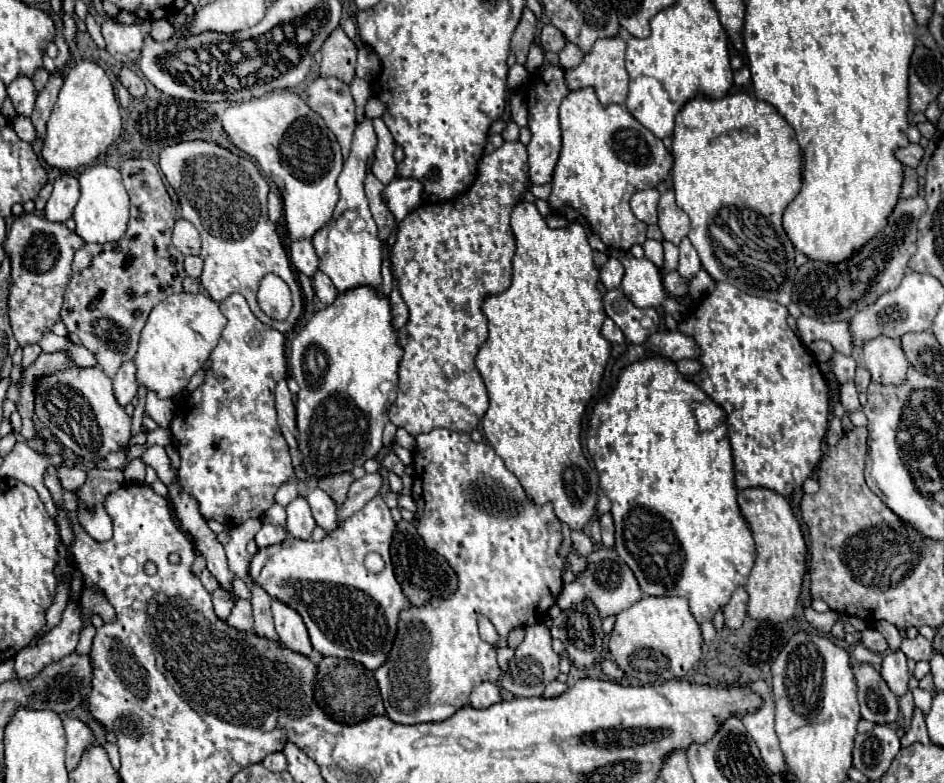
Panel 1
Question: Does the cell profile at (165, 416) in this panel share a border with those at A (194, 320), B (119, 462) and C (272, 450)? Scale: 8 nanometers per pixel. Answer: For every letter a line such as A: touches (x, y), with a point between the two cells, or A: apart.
A: touches (161, 397)
B: apart
C: touches (172, 419)

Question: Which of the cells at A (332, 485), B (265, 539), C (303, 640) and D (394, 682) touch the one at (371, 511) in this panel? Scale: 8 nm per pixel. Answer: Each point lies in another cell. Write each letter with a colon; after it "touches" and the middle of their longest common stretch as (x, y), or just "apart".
A: apart
B: touches (274, 543)
C: touches (301, 617)
D: touches (393, 638)

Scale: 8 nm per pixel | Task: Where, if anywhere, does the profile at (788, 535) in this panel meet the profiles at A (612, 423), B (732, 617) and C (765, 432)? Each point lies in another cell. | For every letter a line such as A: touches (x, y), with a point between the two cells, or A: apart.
A: touches (751, 533)
B: touches (747, 600)
C: touches (766, 487)

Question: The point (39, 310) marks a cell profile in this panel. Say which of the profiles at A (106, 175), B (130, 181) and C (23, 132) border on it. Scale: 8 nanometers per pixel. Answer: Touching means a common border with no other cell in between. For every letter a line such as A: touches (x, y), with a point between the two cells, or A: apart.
A: touches (80, 236)
B: touches (70, 279)
C: apart

